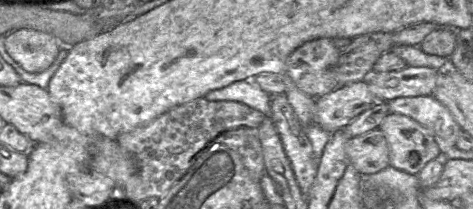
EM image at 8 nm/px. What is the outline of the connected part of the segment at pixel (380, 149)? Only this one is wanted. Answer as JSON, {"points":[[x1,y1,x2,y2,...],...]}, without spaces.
{"points":[[380,129,349,138,345,145,348,163,361,175,377,173,389,163,389,147]]}

